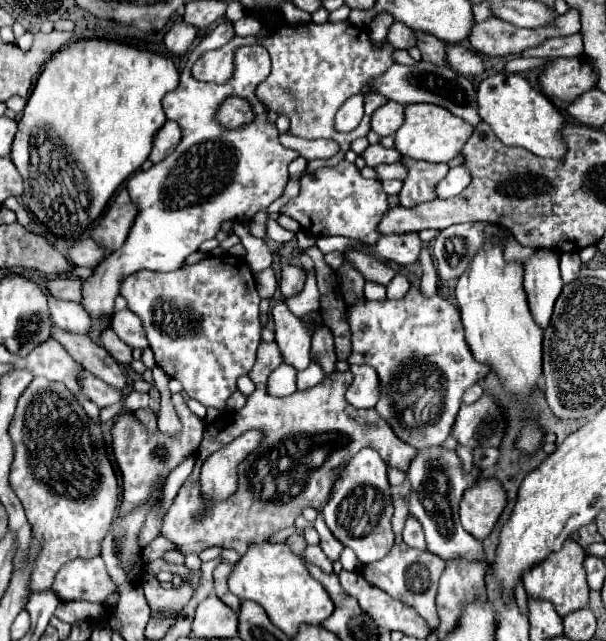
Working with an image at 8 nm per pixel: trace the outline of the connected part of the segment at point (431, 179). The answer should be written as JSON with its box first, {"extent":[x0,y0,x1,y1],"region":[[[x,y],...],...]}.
{"extent":[400,158,448,208],"region":[[[402,158],[402,162],[408,166],[408,176],[402,186],[400,204],[404,208],[414,208],[422,202],[434,200],[436,198],[434,188],[446,176],[448,166],[432,162],[416,162],[412,158]]]}

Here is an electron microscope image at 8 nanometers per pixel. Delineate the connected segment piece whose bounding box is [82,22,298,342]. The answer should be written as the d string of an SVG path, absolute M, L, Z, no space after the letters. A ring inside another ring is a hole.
M222 22L218 24L206 38L202 38L202 42L190 52L182 72L180 72L180 84L176 90L172 90L166 98L164 98L164 112L168 120L176 120L180 130L182 130L182 142L178 144L178 148L164 160L154 164L150 170L140 170L136 174L132 174L126 180L126 190L130 194L132 204L138 208L138 216L128 232L126 242L110 256L106 256L98 266L94 276L90 276L82 288L82 306L86 308L86 312L90 314L92 322L94 322L94 342L98 342L100 332L106 328L102 324L102 316L110 316L112 308L114 308L114 298L118 296L118 286L122 282L122 278L126 278L126 274L134 274L138 270L158 270L158 272L170 272L170 270L178 270L180 264L186 260L186 256L190 256L192 252L198 250L198 246L210 238L216 236L216 232L220 230L222 222L232 220L232 222L248 222L256 212L266 210L286 188L288 182L288 164L298 158L298 154L294 150L288 150L280 144L278 140L278 130L276 126L266 122L266 108L262 106L262 102L258 102L258 98L254 96L254 88L258 86L258 82L262 82L268 76L270 70L270 58L266 54L264 46L242 46L236 50L234 54L234 72L232 78L222 82L222 84L214 84L214 82L198 82L192 76L192 66L194 62L208 50L216 50L222 48L230 38L234 36L232 32L232 24L230 22ZM226 98L244 98L248 100L254 120L236 128L236 130L224 130L224 126L216 120L216 112L220 108L220 104Z

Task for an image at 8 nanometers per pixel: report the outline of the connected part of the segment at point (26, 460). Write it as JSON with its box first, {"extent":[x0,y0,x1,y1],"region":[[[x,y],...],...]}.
{"extent":[8,378,120,594],"region":[[[34,378],[24,394],[18,398],[18,406],[8,432],[14,444],[10,486],[26,510],[26,518],[32,526],[34,538],[38,538],[40,542],[40,552],[36,556],[36,564],[32,568],[28,584],[30,594],[34,594],[50,590],[58,570],[66,562],[76,558],[100,556],[100,544],[106,538],[110,522],[120,506],[120,486],[106,452],[100,424],[86,416],[78,398],[74,398],[70,390],[62,386],[62,382],[46,382],[46,378]]]}

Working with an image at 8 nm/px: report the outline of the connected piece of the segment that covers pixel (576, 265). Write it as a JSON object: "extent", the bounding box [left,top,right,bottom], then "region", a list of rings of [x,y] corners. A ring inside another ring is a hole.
{"extent":[559,253,581,284],"region":[[[578,253],[560,254],[559,267],[564,284],[568,284],[576,280],[581,267],[581,260]]]}

